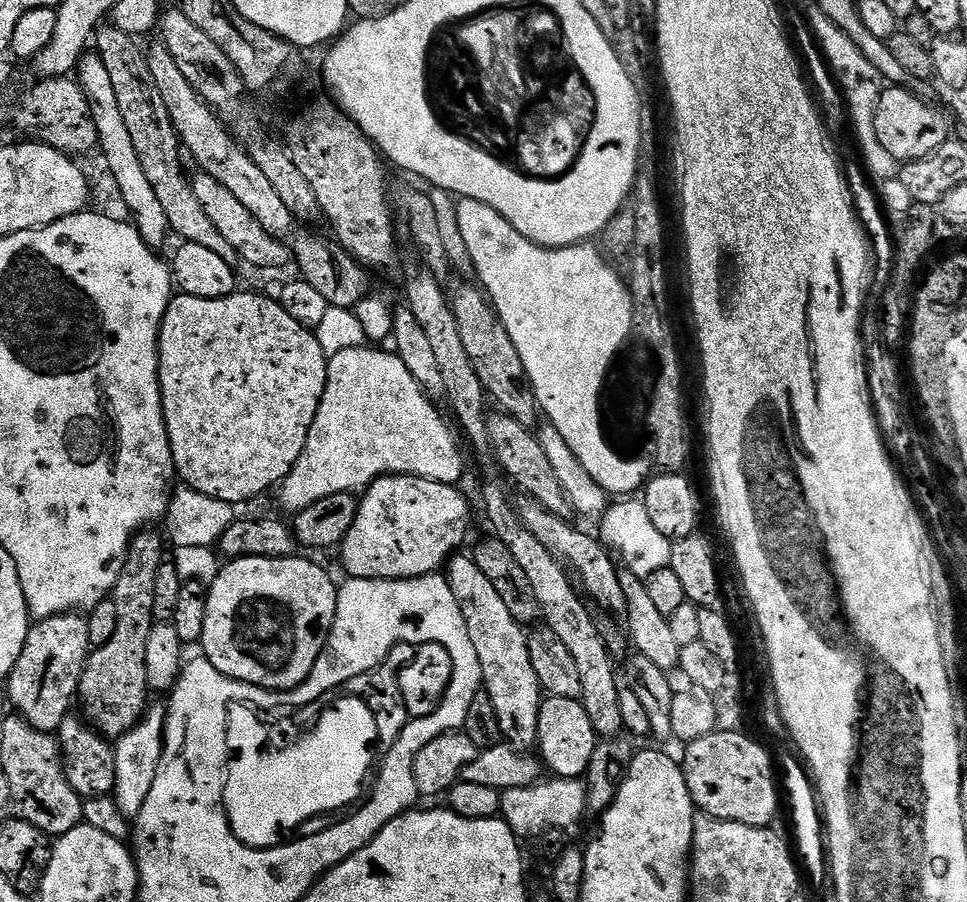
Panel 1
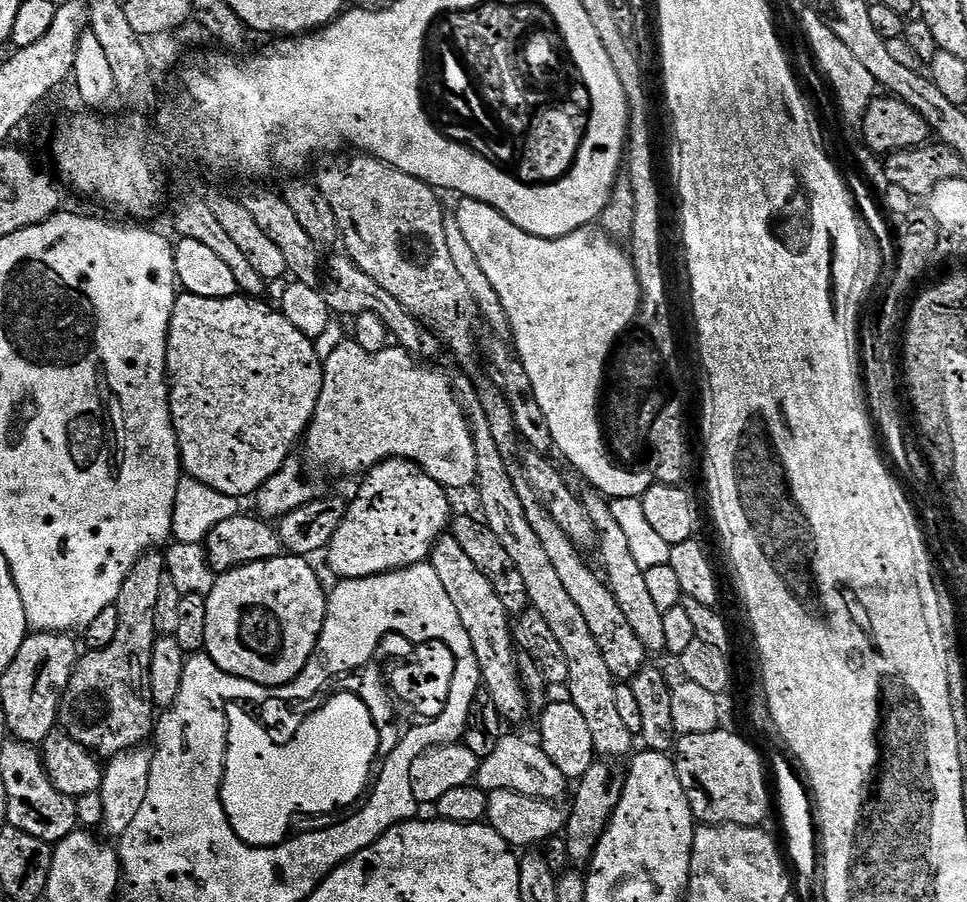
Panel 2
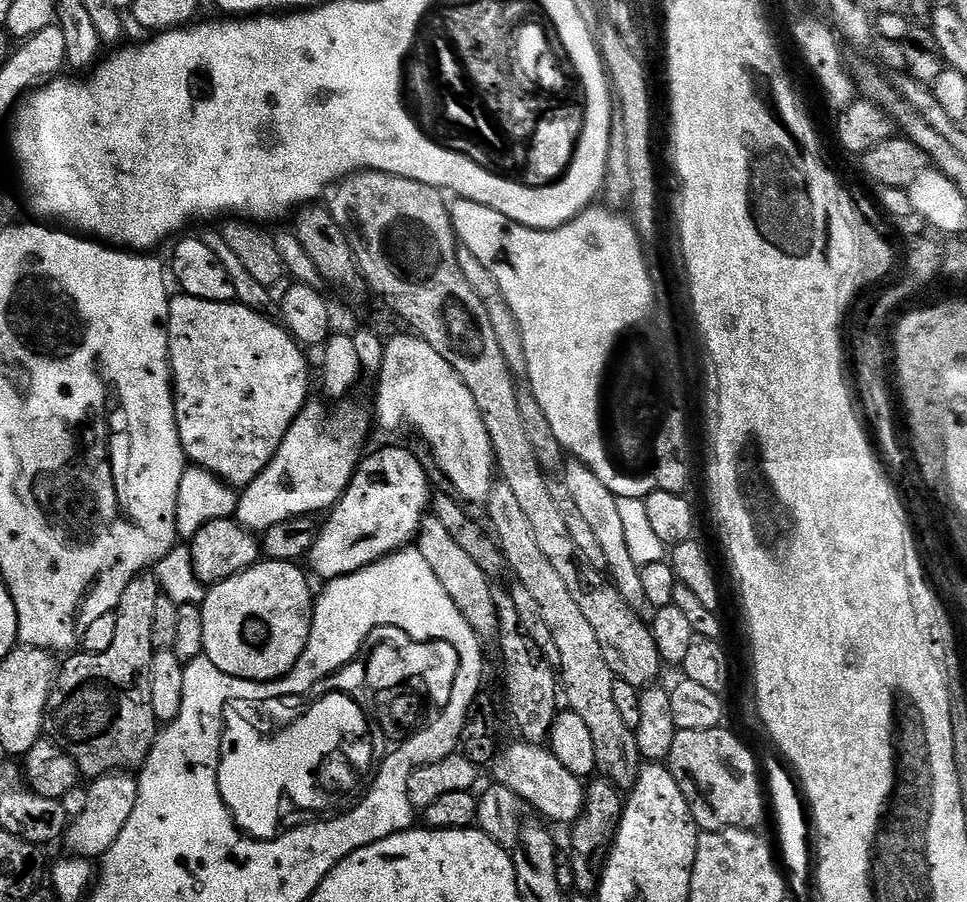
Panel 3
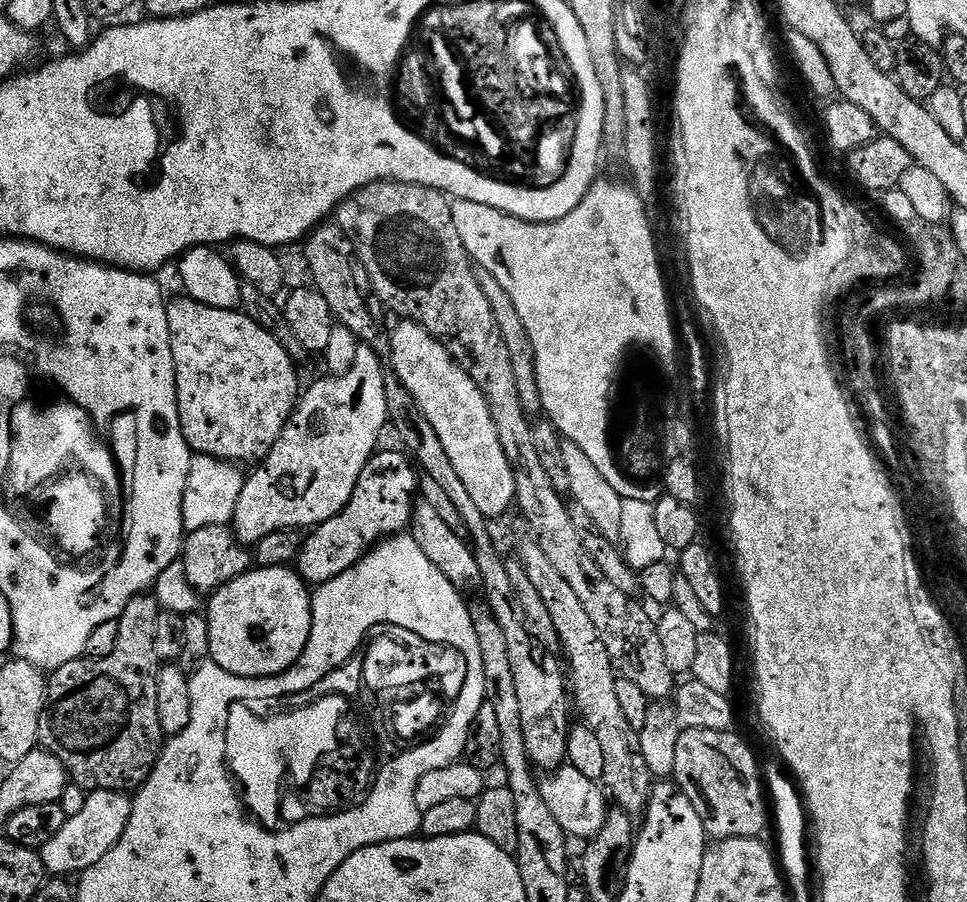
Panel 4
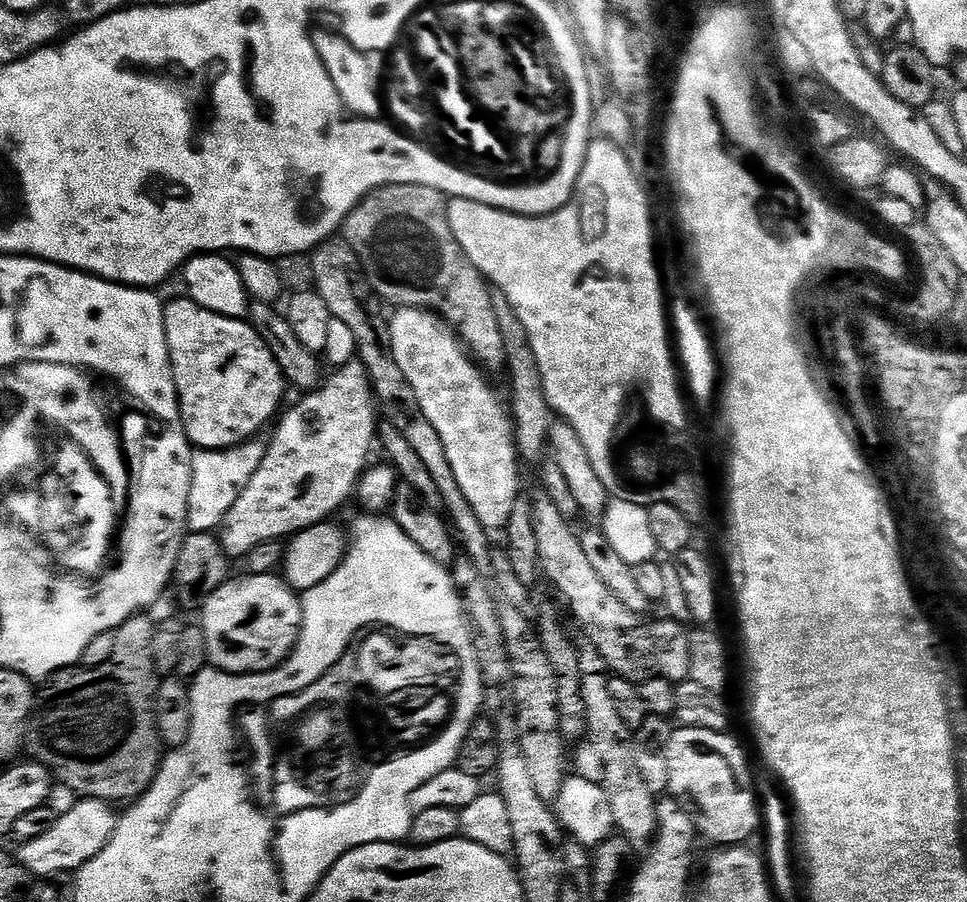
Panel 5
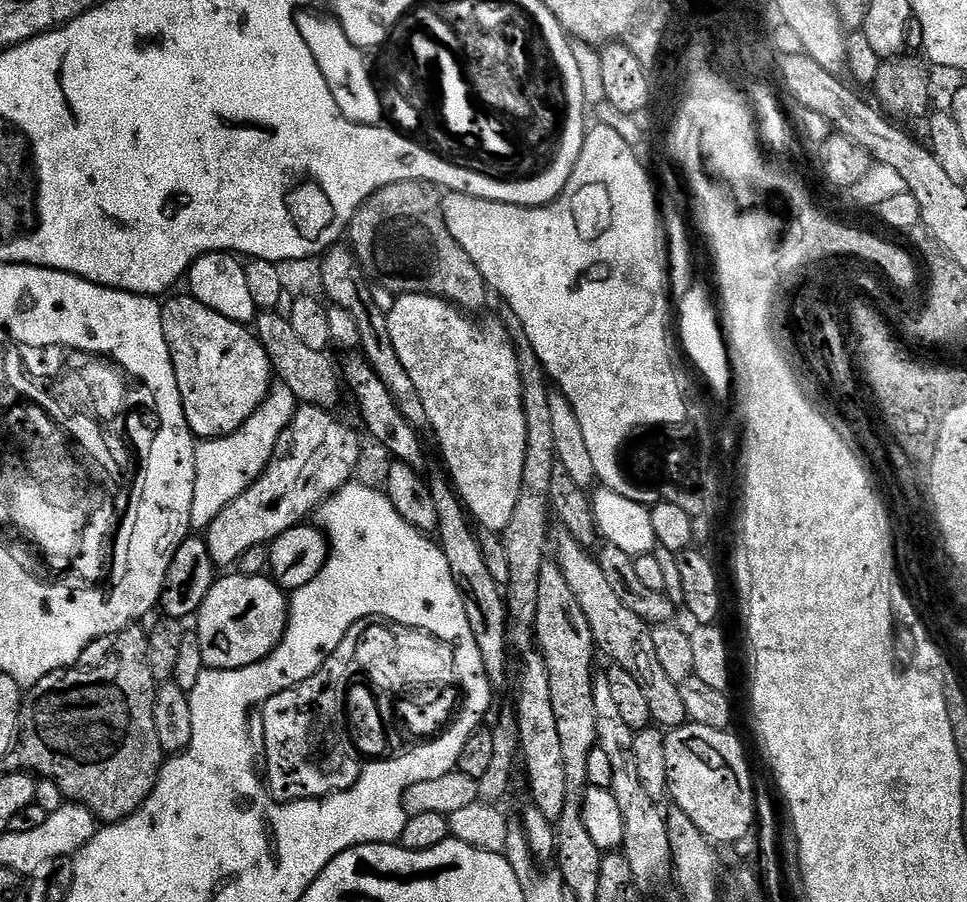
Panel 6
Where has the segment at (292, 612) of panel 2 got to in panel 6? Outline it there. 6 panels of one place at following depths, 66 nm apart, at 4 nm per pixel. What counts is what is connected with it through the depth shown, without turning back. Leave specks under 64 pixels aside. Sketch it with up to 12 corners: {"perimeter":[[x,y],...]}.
{"perimeter":[[221,575],[194,617],[208,670],[266,659],[288,625],[267,575]]}

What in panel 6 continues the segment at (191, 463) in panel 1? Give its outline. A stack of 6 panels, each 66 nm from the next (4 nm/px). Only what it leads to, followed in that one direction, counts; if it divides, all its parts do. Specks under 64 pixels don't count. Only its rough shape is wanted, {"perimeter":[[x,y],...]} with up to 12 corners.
{"perimeter":[[163,305],[193,436],[234,434],[274,384],[255,331]]}

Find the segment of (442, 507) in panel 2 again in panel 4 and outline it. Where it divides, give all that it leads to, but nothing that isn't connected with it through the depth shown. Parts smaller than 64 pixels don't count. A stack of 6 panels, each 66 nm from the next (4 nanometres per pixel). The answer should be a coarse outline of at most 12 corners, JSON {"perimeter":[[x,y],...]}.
{"perimeter":[[378,450],[351,502],[303,537],[294,571],[340,576],[409,527],[418,472]]}

